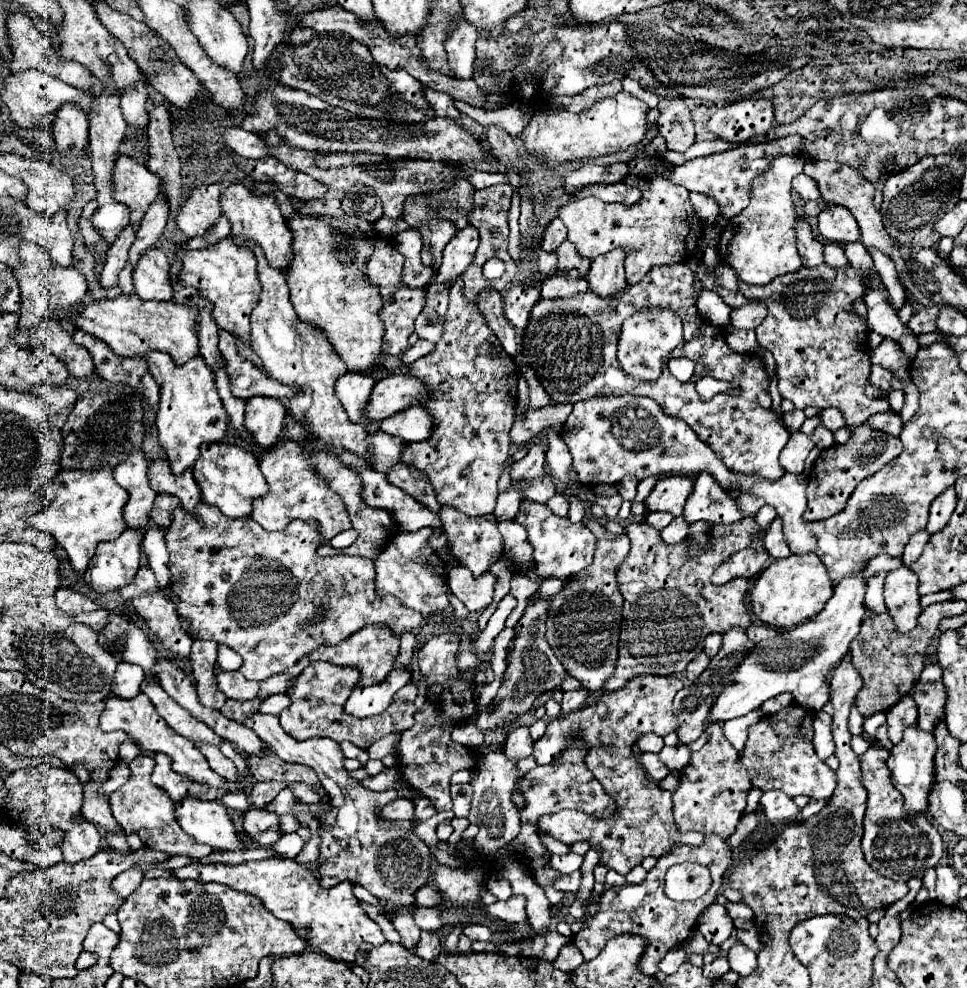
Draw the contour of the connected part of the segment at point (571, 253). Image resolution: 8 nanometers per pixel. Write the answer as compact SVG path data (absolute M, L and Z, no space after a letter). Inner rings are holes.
M568 239L556 249L556 253L558 253L558 271L578 269L580 273L588 273L590 259L584 259Z

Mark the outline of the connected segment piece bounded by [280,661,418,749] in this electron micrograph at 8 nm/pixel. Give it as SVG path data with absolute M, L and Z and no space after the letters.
M324 661L310 663L286 689L286 695L290 697L290 707L286 707L280 713L282 729L294 737L296 741L306 741L314 737L328 737L336 743L350 741L360 749L368 749L372 743L376 743L380 737L396 731L406 731L414 723L414 699L418 695L418 689L414 683L408 683L396 693L396 699L392 705L376 715L376 717L352 717L344 713L344 703L360 681L360 671L356 667L340 667Z

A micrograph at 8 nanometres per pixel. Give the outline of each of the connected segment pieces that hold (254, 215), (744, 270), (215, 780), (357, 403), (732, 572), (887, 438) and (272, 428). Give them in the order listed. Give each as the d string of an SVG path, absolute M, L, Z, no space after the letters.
M234 183L222 191L220 205L222 205L222 213L226 213L226 217L232 223L232 235L234 235L236 245L248 245L250 241L254 241L264 249L266 259L272 267L282 269L282 271L288 269L290 259L292 259L292 251L290 251L292 235L290 235L284 215L280 213L280 207L274 195L254 195L252 189L248 189L246 185Z
M780 155L774 157L772 163L768 165L768 169L764 173L760 173L752 185L750 185L750 205L736 217L732 217L726 227L722 229L720 241L718 241L718 255L724 263L728 263L730 267L736 269L738 277L750 285L768 285L774 277L778 275L786 275L792 273L796 269L802 267L798 249L796 249L796 233L792 231L794 219L796 219L796 211L794 211L794 201L792 201L792 179L794 175L802 173L804 169L804 159L794 157L794 155Z
M140 693L138 697L134 699L120 699L120 697L108 697L106 699L106 709L104 713L100 715L100 727L104 731L116 731L116 729L122 729L126 731L146 753L166 753L172 757L172 767L176 769L176 773L182 773L182 775L188 775L192 777L194 781L200 781L208 787L220 787L220 789L228 789L228 791L234 791L234 789L240 789L238 783L230 783L230 781L224 781L222 777L216 777L216 773L212 773L212 769L208 767L208 761L204 759L204 755L192 745L192 741L180 737L174 729L170 729L170 725L156 713L152 701L148 701L148 697L144 693Z
M344 373L344 377L336 379L336 397L344 405L350 421L356 421L360 425L372 425L374 421L364 419L362 411L368 403L368 397L372 393L374 379L370 373Z
M756 535L756 539L752 541L752 545L748 549L742 549L738 553L734 553L732 557L728 557L710 577L714 585L724 585L732 579L738 577L746 577L746 579L754 579L758 577L758 573L768 565L768 551L764 549L764 539Z
M866 423L858 427L848 427L848 429L850 429L850 439L844 445L834 445L832 449L824 451L814 461L814 467L808 479L808 489L806 489L808 507L804 511L804 521L824 521L840 513L846 507L856 485L862 479L880 471L884 465L896 459L902 451L902 441L898 437L876 431Z
M254 395L246 401L246 427L260 447L268 449L284 437L286 413L286 405L272 397Z

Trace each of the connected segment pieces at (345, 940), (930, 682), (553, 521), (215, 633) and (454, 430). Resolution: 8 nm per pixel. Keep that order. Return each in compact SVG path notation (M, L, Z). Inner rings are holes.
M284 859L248 861L242 865L198 865L176 869L178 879L196 879L204 883L222 883L238 891L252 893L262 899L264 907L282 921L288 921L292 929L306 929L306 943L334 961L354 963L354 955L362 943L382 945L386 943L380 927L368 917L360 901L352 893L352 883L344 881L332 889L322 889L308 865Z
M928 663L920 673L920 683L914 693L918 707L918 727L934 731L934 725L944 719L946 693L942 685L942 669L936 663Z
M524 499L514 521L526 527L528 539L536 539L536 545L532 545L534 563L526 573L532 581L566 579L568 575L574 575L592 563L594 547L596 547L594 535L582 523L570 523L568 519L554 515L546 503L536 503L536 501Z
M198 503L194 507L194 513L188 513L182 505L178 505L172 511L174 519L166 531L172 573L170 589L178 597L176 613L178 617L190 621L188 633L194 633L200 639L222 643L240 653L244 657L244 665L238 671L246 679L262 681L274 673L286 671L318 645L340 643L364 625L384 623L396 635L402 635L404 631L418 629L424 621L420 613L404 607L400 601L396 601L396 597L376 595L374 561L348 555L318 557L316 551L322 543L322 537L304 521L292 521L286 529L270 533L252 517L222 517L216 507L210 507L206 503ZM320 605L328 609L328 617L324 617L320 625L312 625L308 633L300 633L300 621L304 621L304 617L308 617L312 609L320 609Z
M458 277L452 283L442 339L436 343L432 353L424 355L422 359L410 365L408 375L420 379L428 389L428 393L432 395L424 403L424 409L432 417L434 429L432 429L432 437L428 437L426 441L406 443L400 461L428 473L432 487L436 489L436 497L442 505L450 505L462 511L464 515L490 515L498 497L496 483L502 475L502 465L508 459L508 449L510 449L508 433L514 425L514 415L516 415L516 399L512 389L518 387L520 373L514 359L502 349L500 339L488 327L478 305L464 299L462 285L464 285L462 277Z

